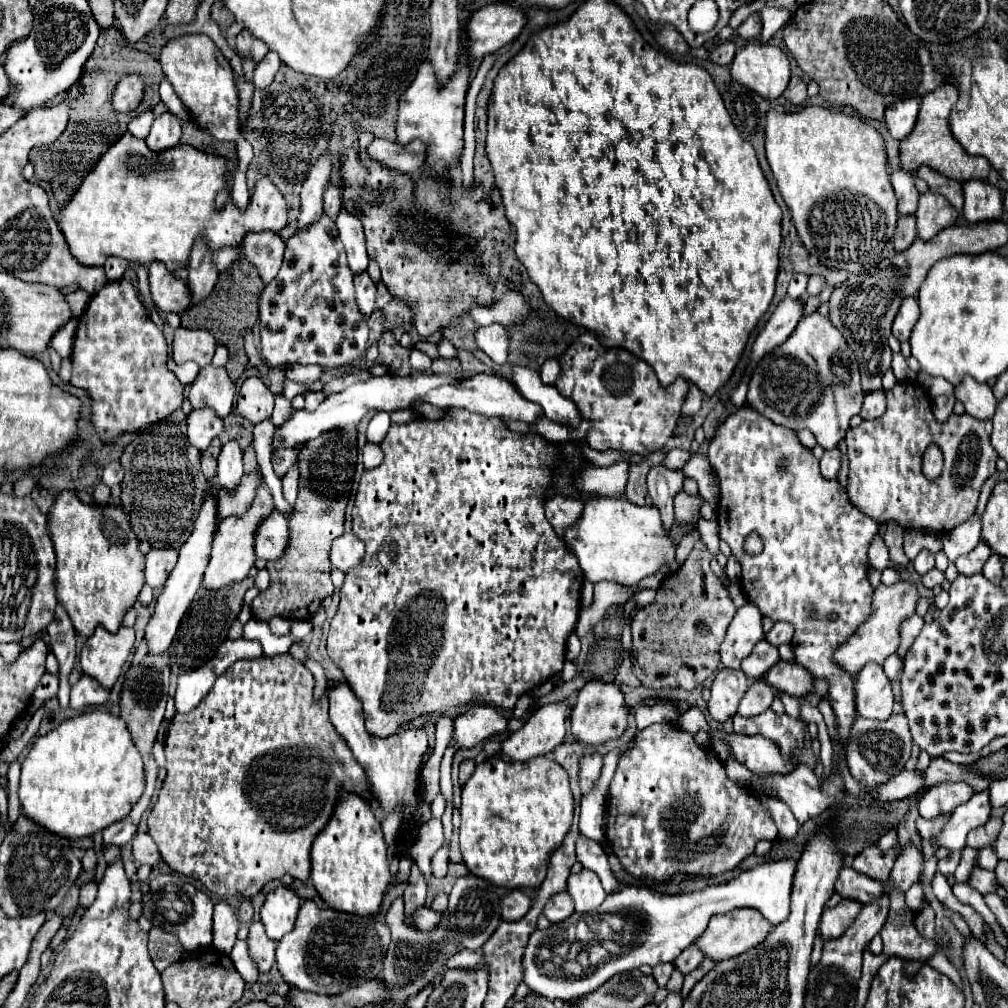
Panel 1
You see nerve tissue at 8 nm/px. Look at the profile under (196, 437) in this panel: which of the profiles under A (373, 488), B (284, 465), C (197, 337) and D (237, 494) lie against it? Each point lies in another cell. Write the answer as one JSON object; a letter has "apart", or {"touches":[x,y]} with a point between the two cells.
{"A":"apart","B":"apart","C":"apart","D":"apart"}

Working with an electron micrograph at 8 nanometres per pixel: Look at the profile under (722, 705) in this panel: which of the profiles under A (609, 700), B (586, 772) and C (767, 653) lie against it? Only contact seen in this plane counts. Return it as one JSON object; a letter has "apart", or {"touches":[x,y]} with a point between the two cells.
{"A":"apart","B":"apart","C":{"touches":[745,674]}}

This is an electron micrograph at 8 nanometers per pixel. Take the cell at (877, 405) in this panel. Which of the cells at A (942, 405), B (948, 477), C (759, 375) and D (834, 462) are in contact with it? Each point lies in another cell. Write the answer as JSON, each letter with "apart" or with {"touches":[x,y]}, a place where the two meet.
{"A":"apart","B":{"touches":[883,412]},"C":{"touches":[862,403]},"D":"apart"}

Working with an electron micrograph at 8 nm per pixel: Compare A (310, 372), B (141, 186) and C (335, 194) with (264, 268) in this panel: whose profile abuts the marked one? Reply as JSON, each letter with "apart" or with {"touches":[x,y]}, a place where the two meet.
{"A":"apart","B":{"touches":[258,231]},"C":"apart"}

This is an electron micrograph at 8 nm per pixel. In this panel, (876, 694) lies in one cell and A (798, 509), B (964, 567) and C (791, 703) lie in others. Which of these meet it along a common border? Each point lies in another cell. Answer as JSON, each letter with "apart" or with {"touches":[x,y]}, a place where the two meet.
{"A":{"touches":[854,695]},"B":"apart","C":"apart"}

